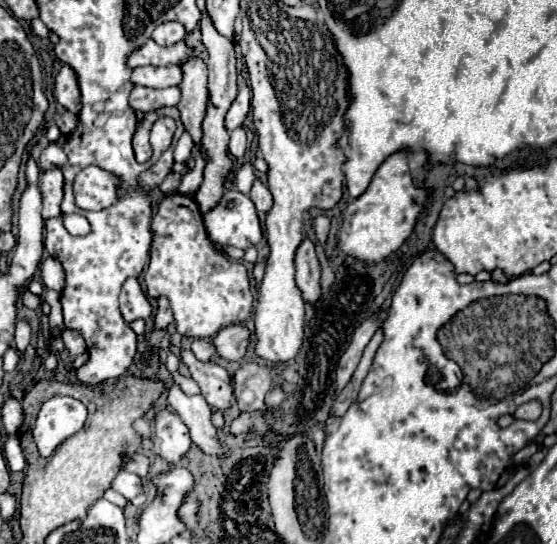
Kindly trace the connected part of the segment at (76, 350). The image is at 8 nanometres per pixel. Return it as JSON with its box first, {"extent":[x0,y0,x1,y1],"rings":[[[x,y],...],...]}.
{"extent":[63,329,85,357],"rings":[[[65,329],[65,331],[63,331],[63,341],[65,341],[67,351],[69,351],[73,357],[85,353],[85,339],[81,337],[81,333],[71,331],[71,329]]]}

